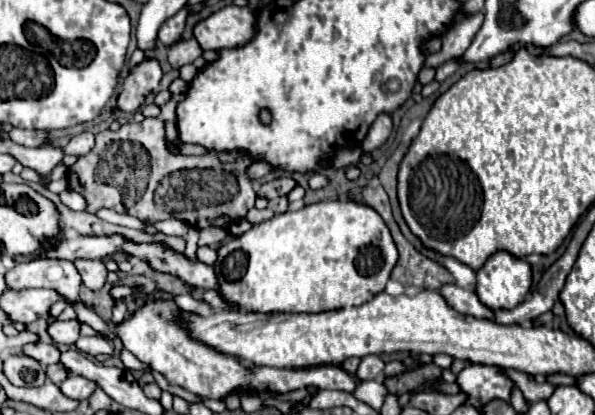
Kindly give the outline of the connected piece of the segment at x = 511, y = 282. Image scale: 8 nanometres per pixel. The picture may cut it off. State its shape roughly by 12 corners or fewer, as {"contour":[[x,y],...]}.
{"contour":[[496,251],[476,271],[490,309],[514,309],[532,287],[526,259]]}

